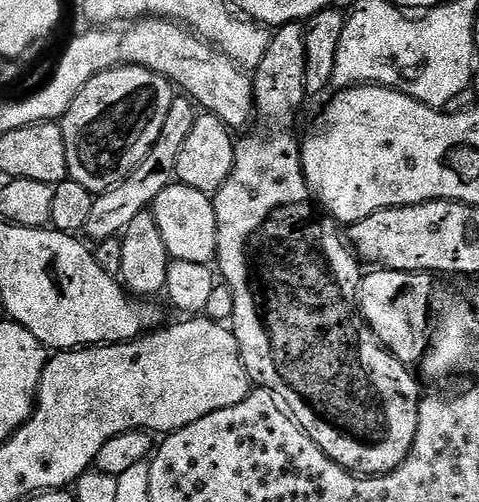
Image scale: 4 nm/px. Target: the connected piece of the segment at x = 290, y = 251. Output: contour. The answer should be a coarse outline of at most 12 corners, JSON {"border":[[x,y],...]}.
{"border":[[304,25],[212,197],[248,376],[334,463],[410,455],[421,382],[291,129]]}

